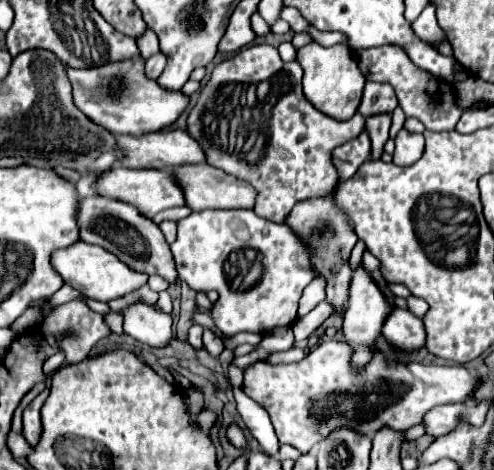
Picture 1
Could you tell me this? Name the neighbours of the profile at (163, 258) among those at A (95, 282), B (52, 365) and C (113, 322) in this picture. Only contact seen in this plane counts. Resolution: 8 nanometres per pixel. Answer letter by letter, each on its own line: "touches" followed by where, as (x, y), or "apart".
A: touches (114, 255)
B: apart
C: apart

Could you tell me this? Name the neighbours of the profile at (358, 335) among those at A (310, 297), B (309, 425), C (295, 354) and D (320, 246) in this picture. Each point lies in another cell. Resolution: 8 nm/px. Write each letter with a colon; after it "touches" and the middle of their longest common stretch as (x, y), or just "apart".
A: apart
B: touches (351, 357)
C: apart
D: touches (348, 291)

